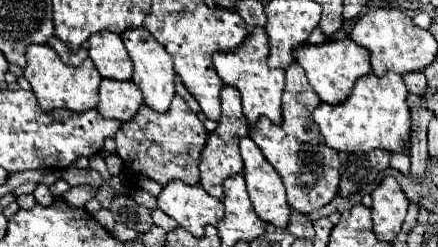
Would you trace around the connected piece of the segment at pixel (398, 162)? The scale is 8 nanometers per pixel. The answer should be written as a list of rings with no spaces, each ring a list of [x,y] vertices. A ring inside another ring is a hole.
[[[402,151],[402,153],[392,153],[392,159],[390,159],[390,165],[398,171],[402,171],[404,175],[410,171],[410,153],[408,151]]]

